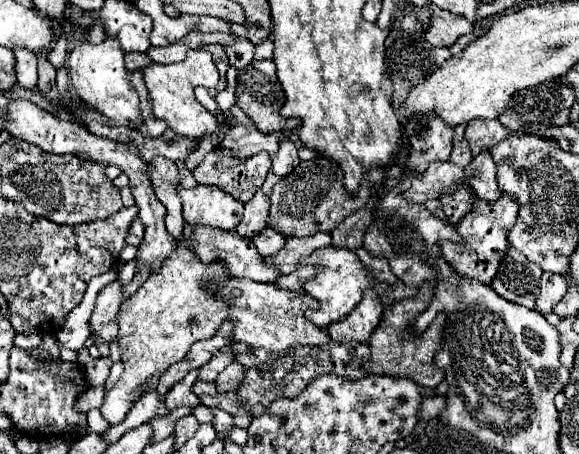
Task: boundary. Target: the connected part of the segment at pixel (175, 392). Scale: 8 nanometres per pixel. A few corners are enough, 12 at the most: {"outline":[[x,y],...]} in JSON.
{"outline":[[192,369],[166,393],[166,407],[196,407],[200,399],[192,393],[198,369]]}

